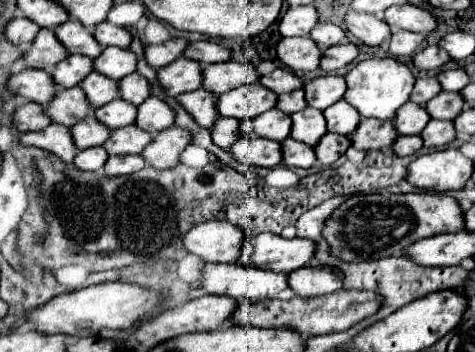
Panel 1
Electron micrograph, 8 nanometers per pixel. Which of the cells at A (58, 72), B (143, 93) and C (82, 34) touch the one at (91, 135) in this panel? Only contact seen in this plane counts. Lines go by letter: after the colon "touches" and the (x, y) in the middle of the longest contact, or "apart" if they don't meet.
A: apart
B: apart
C: apart

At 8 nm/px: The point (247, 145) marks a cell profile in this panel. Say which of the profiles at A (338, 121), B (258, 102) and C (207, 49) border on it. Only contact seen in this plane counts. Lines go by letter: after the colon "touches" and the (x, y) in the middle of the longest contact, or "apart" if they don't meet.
A: apart
B: apart
C: apart

